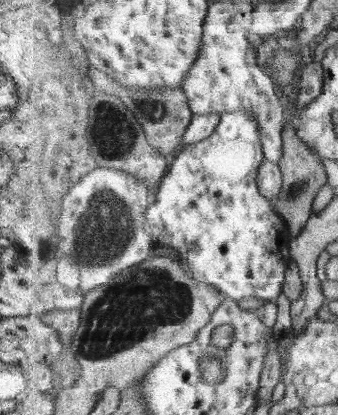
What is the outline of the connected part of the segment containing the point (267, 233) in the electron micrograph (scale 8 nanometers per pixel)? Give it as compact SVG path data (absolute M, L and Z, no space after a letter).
M244 111L226 113L209 139L180 148L152 198L147 214L156 247L170 247L177 251L178 257L186 260L193 277L215 286L235 302L251 297L272 302L277 300L292 261L289 245L293 237L288 225L276 213L273 202L260 191L257 183L264 160L260 125L256 119Z

